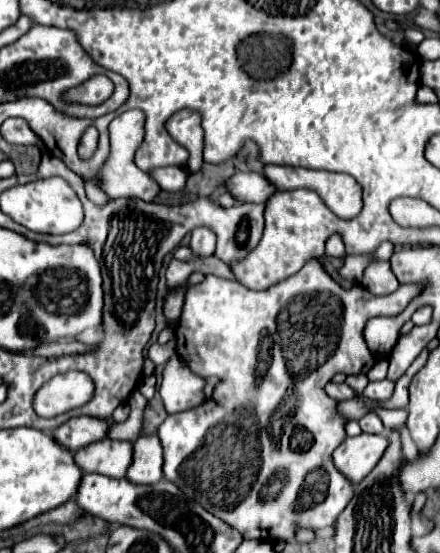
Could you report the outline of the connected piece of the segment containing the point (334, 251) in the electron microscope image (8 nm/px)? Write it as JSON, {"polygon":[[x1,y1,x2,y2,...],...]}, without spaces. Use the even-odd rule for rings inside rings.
{"polygon":[[337,233,327,239,327,243,325,243,325,253,327,253,329,257,341,257,341,255,345,255,343,239,339,239]]}

